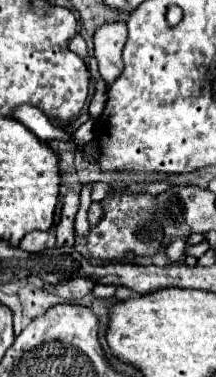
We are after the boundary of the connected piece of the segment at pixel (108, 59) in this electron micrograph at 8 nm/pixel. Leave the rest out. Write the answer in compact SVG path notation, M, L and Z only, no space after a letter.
M123 22L105 24L95 32L95 58L99 60L99 72L107 84L111 84L123 72L123 46L127 40L127 26Z

